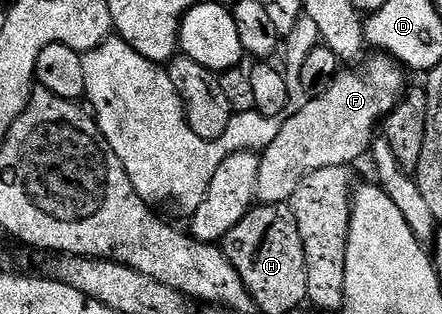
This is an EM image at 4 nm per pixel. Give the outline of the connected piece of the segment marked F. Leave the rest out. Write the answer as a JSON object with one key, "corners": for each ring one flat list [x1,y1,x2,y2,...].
{"corners":[[374,54,374,57,366,64,362,73,339,71,326,88,321,89,295,116,286,116,284,126,280,134,276,134,276,142,268,146,260,156,260,178,256,178,257,199,262,204,285,204,290,195,296,190,296,186,308,174,316,170,324,170,328,166,340,166,345,168,353,165,353,160,358,160,362,155,371,151,376,139,374,127,381,125,385,117,401,100,404,89,407,87,407,73,401,64,392,56]]}

